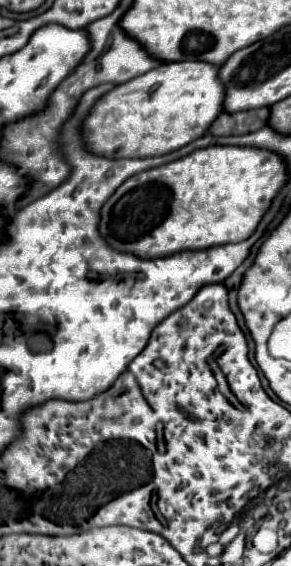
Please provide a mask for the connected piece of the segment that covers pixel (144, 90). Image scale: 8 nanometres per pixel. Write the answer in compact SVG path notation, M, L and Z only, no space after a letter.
M205 61L161 63L161 67L139 75L137 79L117 85L113 91L109 91L95 103L93 111L83 123L83 135L89 149L105 157L153 157L171 153L203 137L213 125L213 121L225 111L225 85L219 79L219 69L219 65Z

